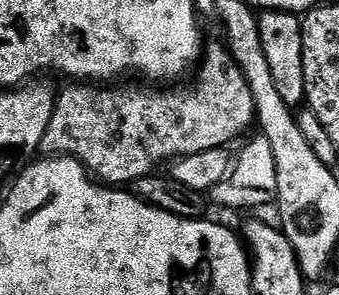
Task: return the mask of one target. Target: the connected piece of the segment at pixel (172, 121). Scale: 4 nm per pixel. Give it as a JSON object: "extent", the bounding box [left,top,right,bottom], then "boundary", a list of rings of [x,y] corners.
{"extent":[41,43,256,186],"boundary":[[[207,43],[197,72],[198,81],[194,88],[182,88],[178,93],[153,92],[150,88],[114,88],[118,86],[99,86],[94,82],[71,83],[71,88],[57,93],[52,122],[48,122],[48,130],[44,130],[41,151],[50,158],[74,157],[91,176],[107,186],[130,186],[161,169],[158,168],[161,164],[166,166],[182,156],[200,154],[200,150],[233,145],[237,136],[247,135],[245,132],[256,120],[252,90],[244,78],[242,67],[234,61],[225,43]]]}

